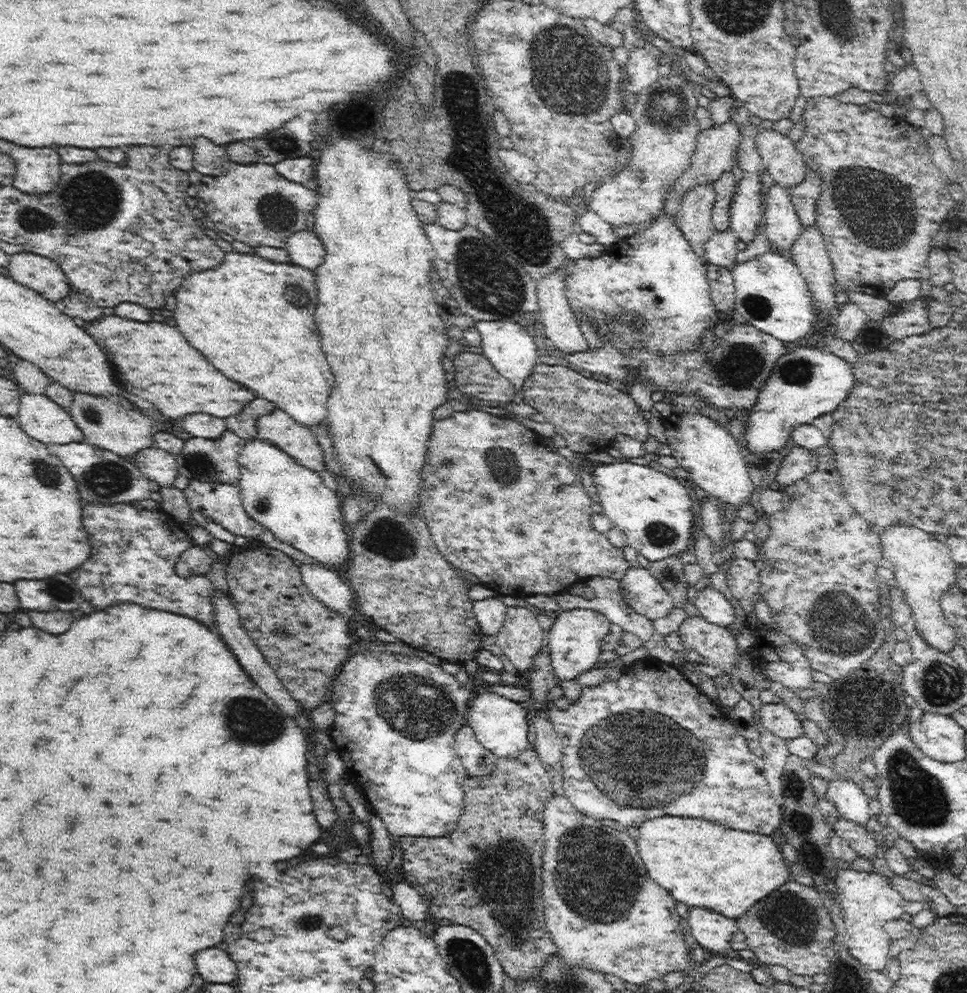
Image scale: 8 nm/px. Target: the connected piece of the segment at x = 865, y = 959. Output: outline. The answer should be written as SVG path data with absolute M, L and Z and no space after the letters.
M840 870L835 874L835 882L839 889L839 901L845 923L845 946L849 954L858 960L864 969L871 973L885 973L890 957L890 936L884 926L904 914L905 898L876 873L864 871Z

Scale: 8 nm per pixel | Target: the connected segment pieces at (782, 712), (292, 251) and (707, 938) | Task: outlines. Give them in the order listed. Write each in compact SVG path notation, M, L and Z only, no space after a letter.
M783 701L763 704L759 715L761 724L776 737L786 740L803 736L800 717Z
M297 232L287 240L284 249L290 263L312 272L325 260L326 251L313 232Z
M690 906L687 917L689 930L700 947L709 953L726 954L730 950L729 942L738 930L735 919L702 906Z

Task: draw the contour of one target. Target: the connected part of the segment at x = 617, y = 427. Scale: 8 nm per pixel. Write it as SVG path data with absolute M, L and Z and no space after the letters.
M536 363L532 374L528 375L517 392L522 402L538 410L547 422L554 424L555 434L563 436L567 447L580 458L588 453L602 453L604 444L611 444L613 438L620 433L640 441L646 441L649 436L647 420L642 417L640 408L630 395L622 396L609 383L601 382L598 378L586 377L567 366Z

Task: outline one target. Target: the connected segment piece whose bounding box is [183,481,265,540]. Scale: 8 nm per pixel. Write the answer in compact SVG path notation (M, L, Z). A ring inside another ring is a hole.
M192 481L183 491L193 512L202 513L234 536L257 539L265 530L244 511L238 485Z

